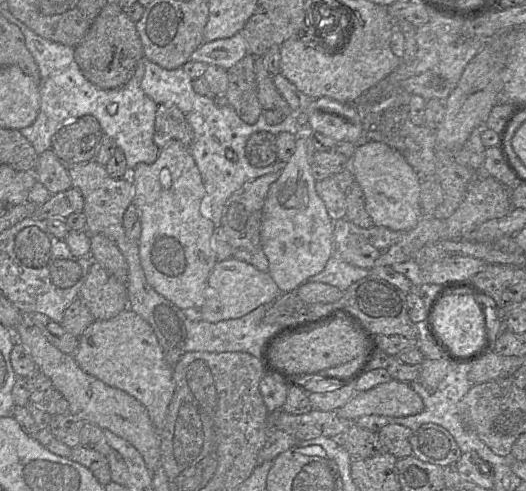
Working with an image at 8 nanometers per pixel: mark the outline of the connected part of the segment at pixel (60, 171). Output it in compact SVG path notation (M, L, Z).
M52 148L38 156L35 174L50 194L65 191L72 186L67 167L58 159Z

